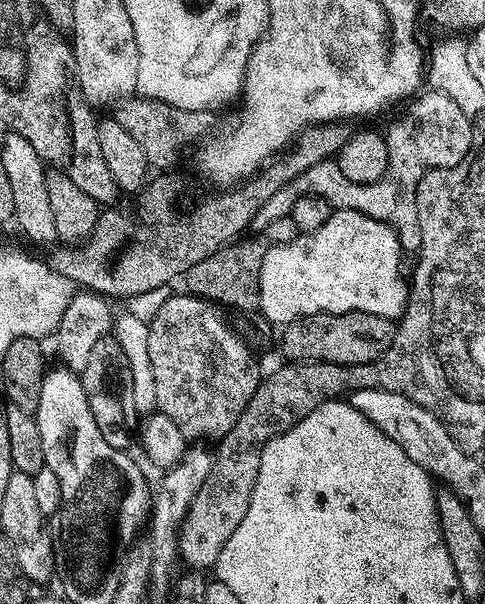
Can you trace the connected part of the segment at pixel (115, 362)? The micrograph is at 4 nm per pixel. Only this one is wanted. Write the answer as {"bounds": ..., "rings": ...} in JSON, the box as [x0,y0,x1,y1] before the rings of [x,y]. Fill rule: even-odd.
{"bounds":[82,334,134,451],"rings":[[[106,334],[95,343],[94,349],[90,349],[90,361],[82,372],[82,382],[90,401],[90,413],[94,413],[98,433],[102,433],[106,445],[114,445],[114,449],[119,451],[131,448],[134,377],[119,339]]]}

